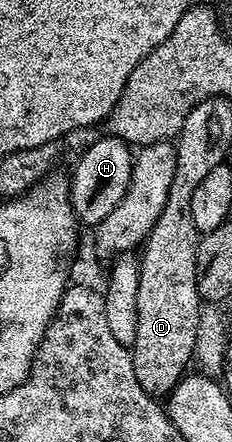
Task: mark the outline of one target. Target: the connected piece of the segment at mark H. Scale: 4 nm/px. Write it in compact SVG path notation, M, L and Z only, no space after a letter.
M110 136L97 139L92 147L80 155L73 166L75 171L70 171L69 181L75 217L84 227L98 227L99 223L105 220L105 216L113 212L113 208L123 205L123 197L129 188L132 165L132 147L123 140Z

